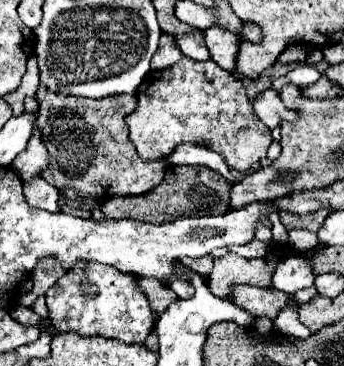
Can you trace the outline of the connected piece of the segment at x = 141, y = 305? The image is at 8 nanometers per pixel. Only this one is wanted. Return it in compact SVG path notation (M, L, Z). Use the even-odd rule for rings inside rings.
M99 262L79 264L59 278L45 294L49 318L57 332L77 332L83 336L117 338L127 344L143 344L151 334L155 320L149 308L149 300L137 284L137 276L123 274L113 266Z

